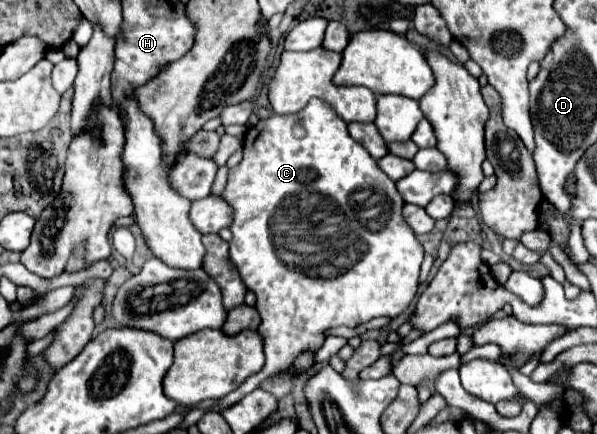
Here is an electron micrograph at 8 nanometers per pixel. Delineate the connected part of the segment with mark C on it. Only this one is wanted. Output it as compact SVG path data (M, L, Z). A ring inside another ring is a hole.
M311 99L295 115L273 115L259 121L253 129L247 129L243 159L229 171L223 199L233 209L229 257L245 287L257 297L255 309L261 315L257 331L263 337L267 361L259 373L251 375L233 393L223 397L217 407L213 407L215 411L237 403L237 399L257 389L269 375L291 367L301 351L317 351L325 341L325 329L339 325L359 327L375 317L397 317L405 313L415 299L423 245L401 217L401 207L405 203L395 191L395 183L379 171L377 161L349 137L347 123L323 101ZM357 191L371 191L377 199L349 199ZM305 243L331 247L333 253L323 255L323 249L317 249L317 255L305 255L299 249Z

